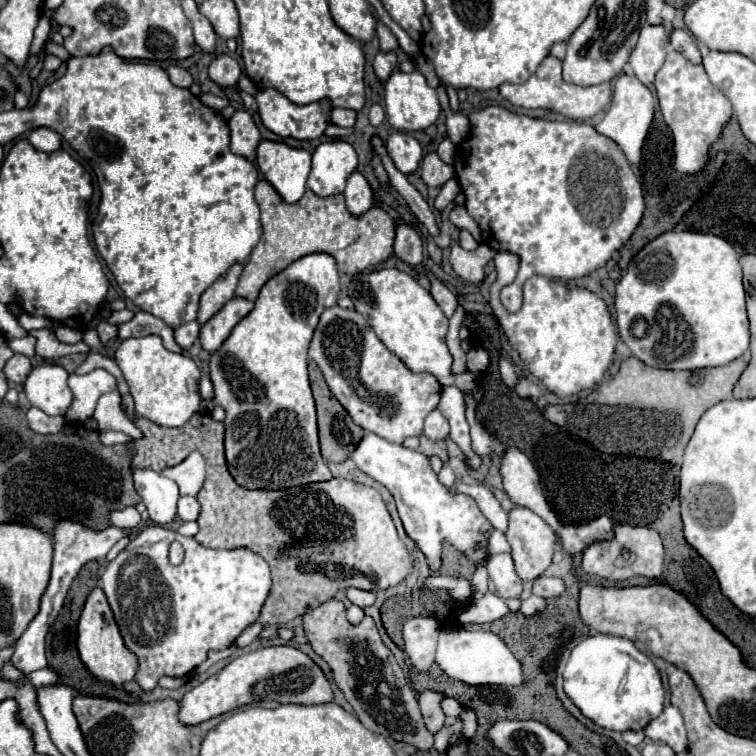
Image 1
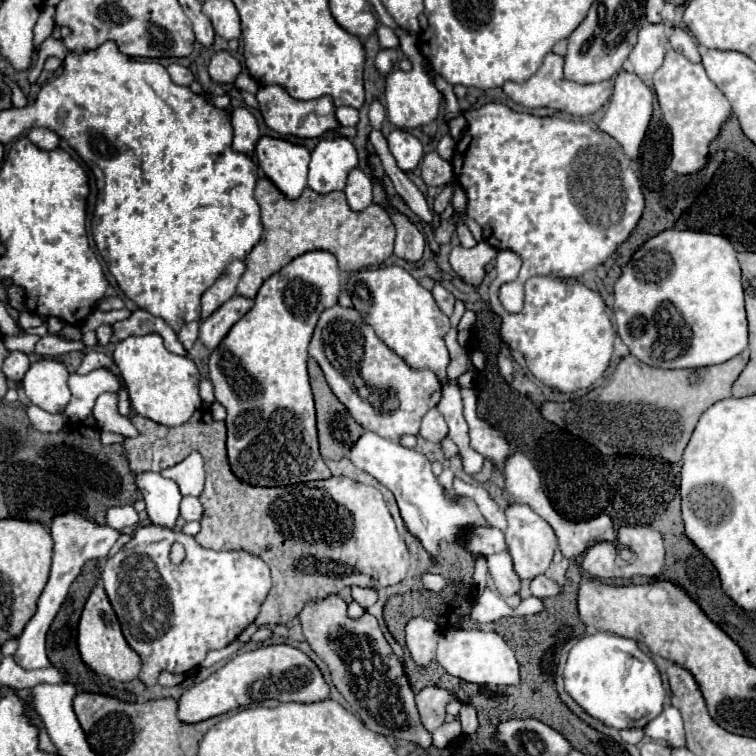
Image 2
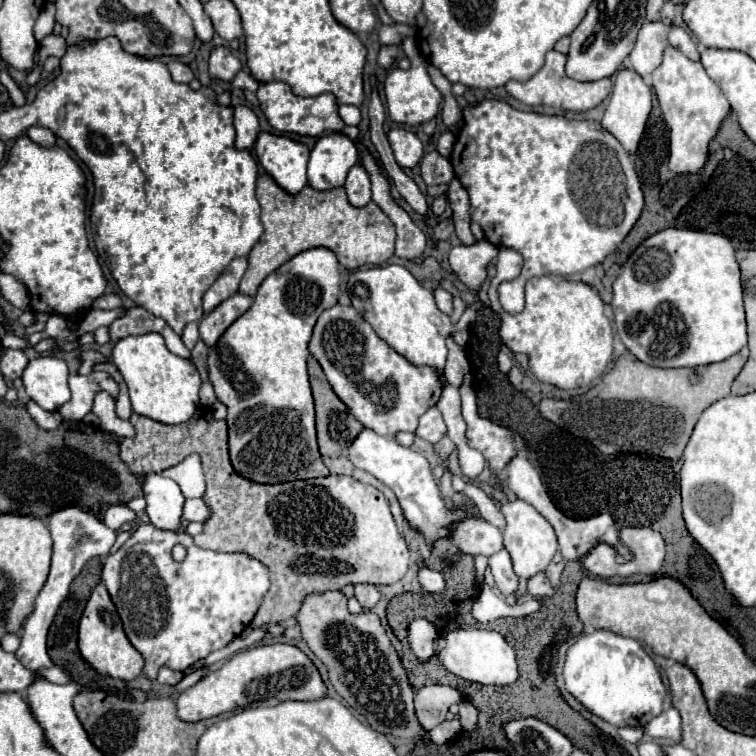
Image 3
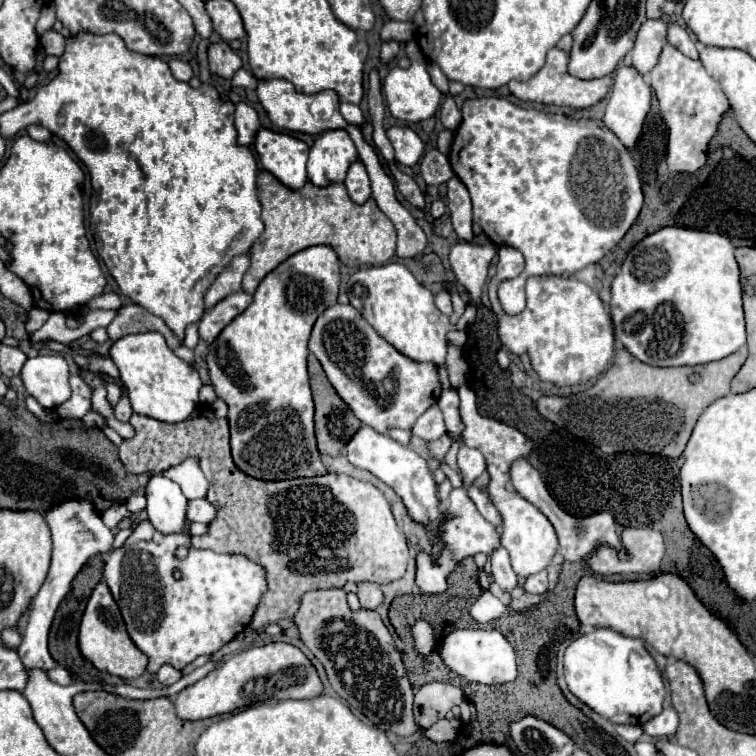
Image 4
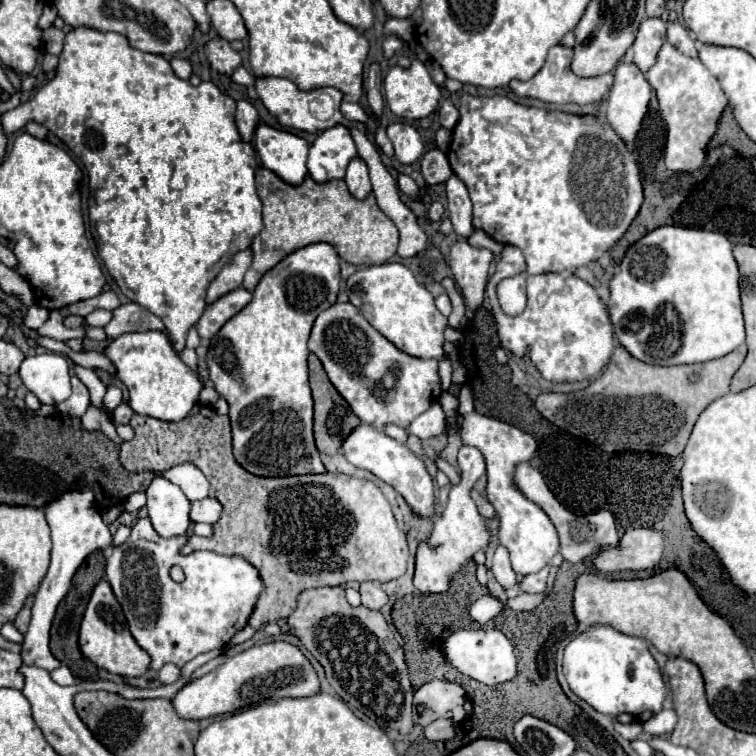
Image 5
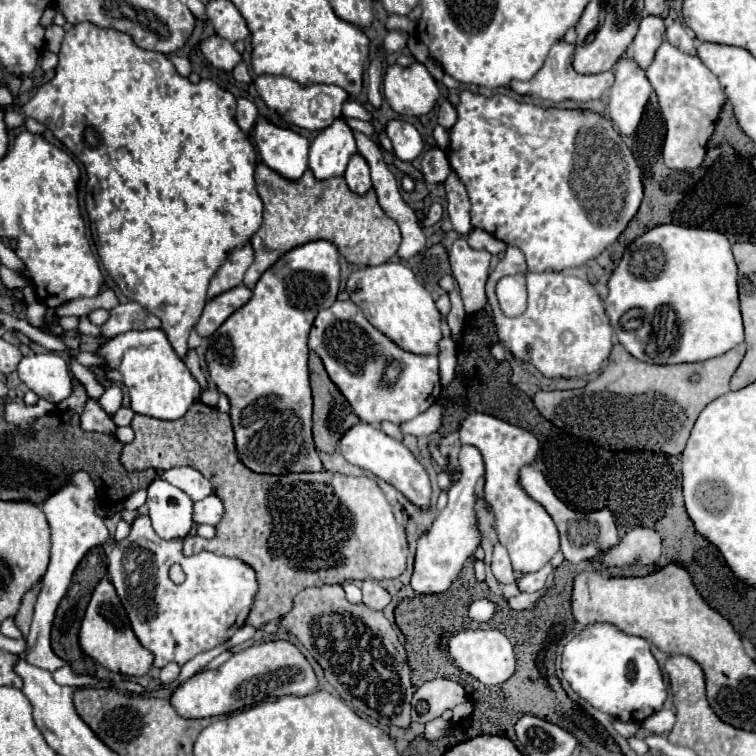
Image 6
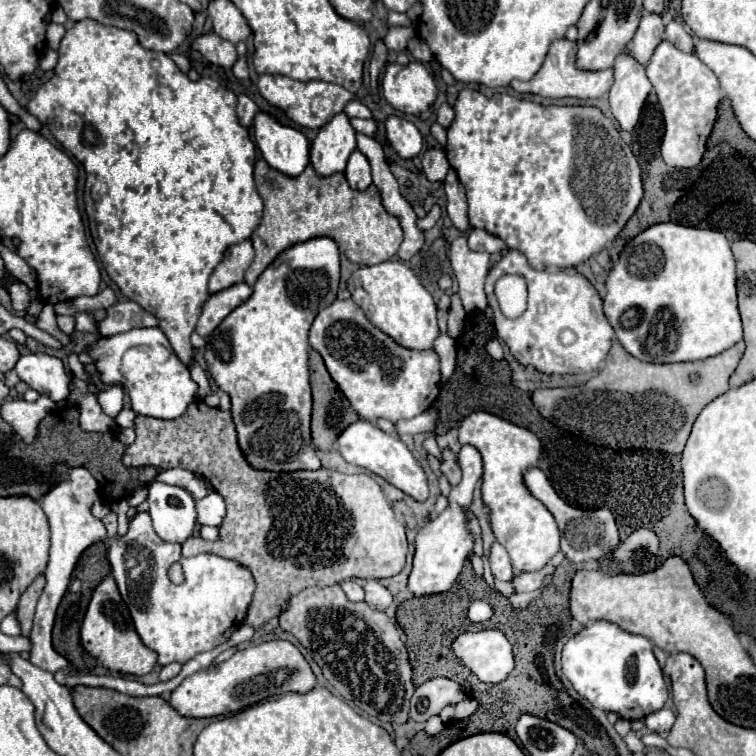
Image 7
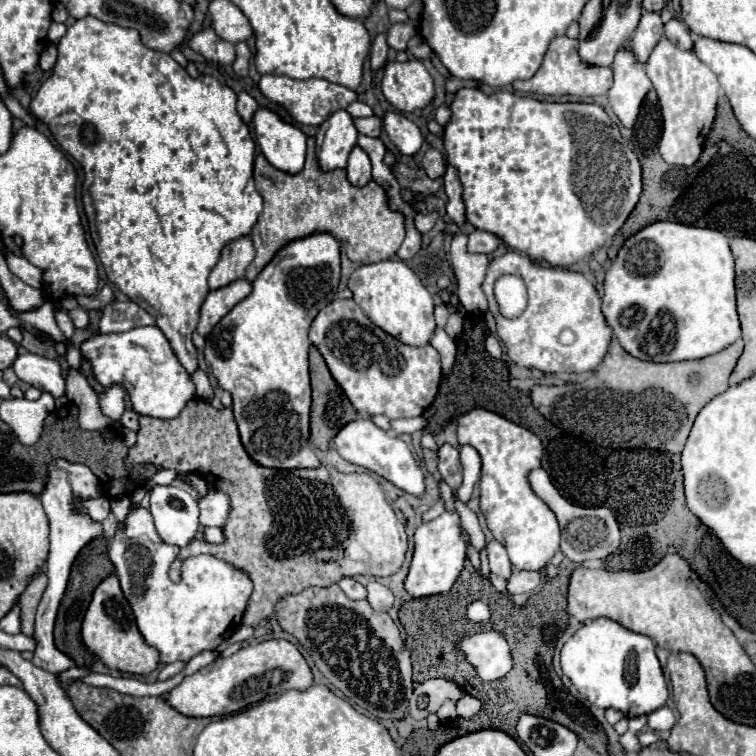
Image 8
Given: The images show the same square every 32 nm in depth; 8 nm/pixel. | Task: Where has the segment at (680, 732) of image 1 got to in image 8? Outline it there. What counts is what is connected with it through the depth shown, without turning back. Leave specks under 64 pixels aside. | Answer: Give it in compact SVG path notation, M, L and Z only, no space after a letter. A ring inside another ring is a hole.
M658 708L654 710L652 714L648 714L648 728L654 730L654 732L664 732L664 730L670 730L674 726L676 718L672 714L670 708Z

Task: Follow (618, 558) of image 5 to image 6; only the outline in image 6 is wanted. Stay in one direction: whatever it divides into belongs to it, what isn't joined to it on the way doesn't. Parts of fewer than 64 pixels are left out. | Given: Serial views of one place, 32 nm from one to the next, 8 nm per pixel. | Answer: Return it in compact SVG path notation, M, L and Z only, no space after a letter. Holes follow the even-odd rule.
M634 528L630 530L618 546L606 550L600 556L604 568L622 566L652 566L662 554L662 538L656 530Z

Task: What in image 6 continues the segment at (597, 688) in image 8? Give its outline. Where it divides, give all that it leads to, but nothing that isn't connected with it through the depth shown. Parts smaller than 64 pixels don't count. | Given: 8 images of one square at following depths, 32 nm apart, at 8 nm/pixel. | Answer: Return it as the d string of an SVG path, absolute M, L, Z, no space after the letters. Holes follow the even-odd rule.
M592 624L576 634L564 646L562 672L580 698L622 722L644 722L650 714L662 710L668 696L648 640L630 636L612 624Z

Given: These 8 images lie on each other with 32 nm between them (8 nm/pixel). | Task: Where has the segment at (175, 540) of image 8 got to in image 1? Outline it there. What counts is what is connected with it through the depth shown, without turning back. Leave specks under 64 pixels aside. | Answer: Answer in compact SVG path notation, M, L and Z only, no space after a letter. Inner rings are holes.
M134 468L134 486L148 514L158 524L168 524L176 516L176 500L180 498L176 482L148 468Z

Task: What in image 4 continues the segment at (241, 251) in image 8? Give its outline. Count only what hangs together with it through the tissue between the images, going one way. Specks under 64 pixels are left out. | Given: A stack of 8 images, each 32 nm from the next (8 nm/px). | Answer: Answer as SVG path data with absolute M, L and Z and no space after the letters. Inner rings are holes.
M246 254L242 256L236 256L222 272L220 276L214 280L214 284L208 288L206 296L204 296L204 306L206 310L212 308L214 304L218 304L220 300L224 300L226 296L234 294L240 290L240 282L242 282L242 276L244 272L248 270L248 264L250 264L250 258Z

